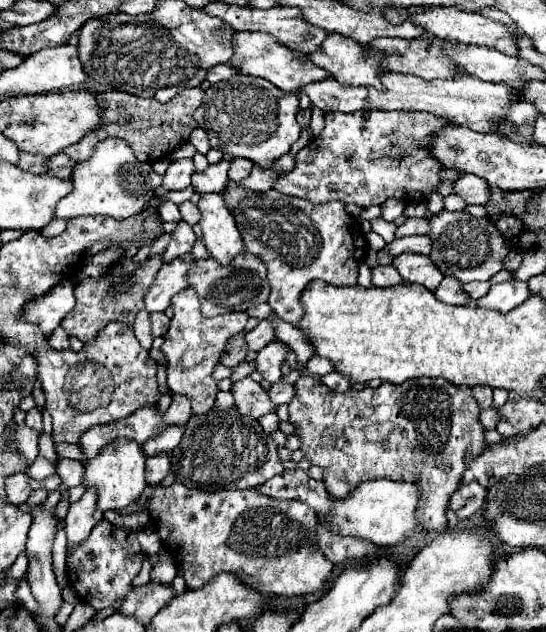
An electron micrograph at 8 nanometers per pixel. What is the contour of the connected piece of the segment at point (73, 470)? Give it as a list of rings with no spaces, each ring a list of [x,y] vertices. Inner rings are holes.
[[[59,459],[57,461],[57,475],[61,477],[65,487],[75,487],[83,485],[83,463],[73,461],[73,459]]]

